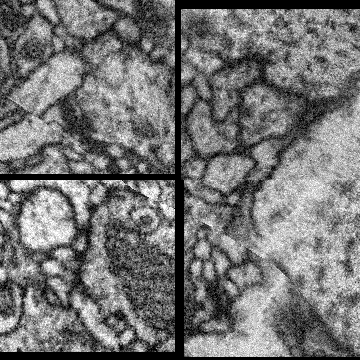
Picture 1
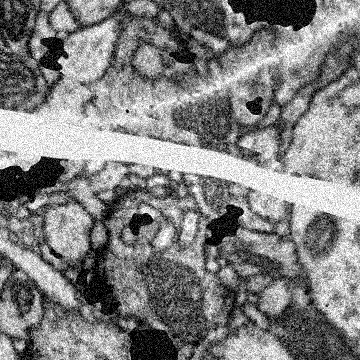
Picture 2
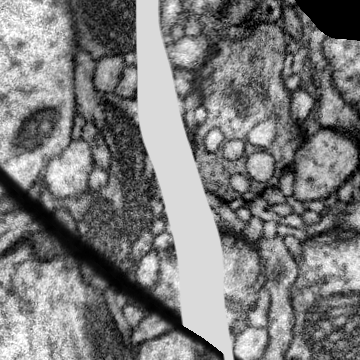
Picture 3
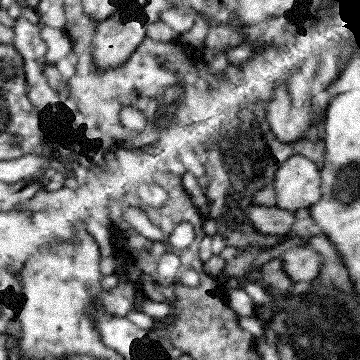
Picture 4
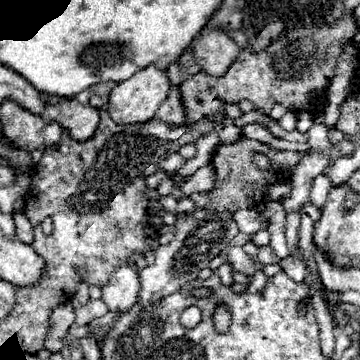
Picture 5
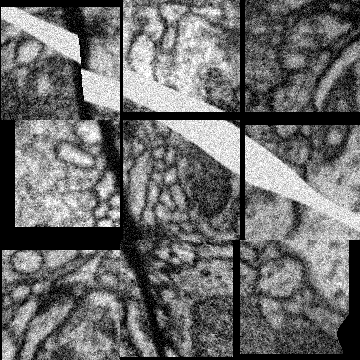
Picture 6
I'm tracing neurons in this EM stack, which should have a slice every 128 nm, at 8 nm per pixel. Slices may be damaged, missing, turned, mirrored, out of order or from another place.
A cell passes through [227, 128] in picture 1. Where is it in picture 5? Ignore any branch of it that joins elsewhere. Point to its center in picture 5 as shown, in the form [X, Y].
[81, 122]

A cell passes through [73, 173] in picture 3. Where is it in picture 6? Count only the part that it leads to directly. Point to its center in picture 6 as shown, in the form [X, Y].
[268, 221]

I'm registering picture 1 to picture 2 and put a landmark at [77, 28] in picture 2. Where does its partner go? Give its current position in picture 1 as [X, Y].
[72, 34]

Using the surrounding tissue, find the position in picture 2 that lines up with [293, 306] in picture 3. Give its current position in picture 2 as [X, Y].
[52, 92]

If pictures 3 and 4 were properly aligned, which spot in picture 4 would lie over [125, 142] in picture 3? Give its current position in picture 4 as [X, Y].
[229, 225]

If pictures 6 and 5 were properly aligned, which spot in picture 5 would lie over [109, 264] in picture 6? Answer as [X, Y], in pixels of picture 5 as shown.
[294, 230]

